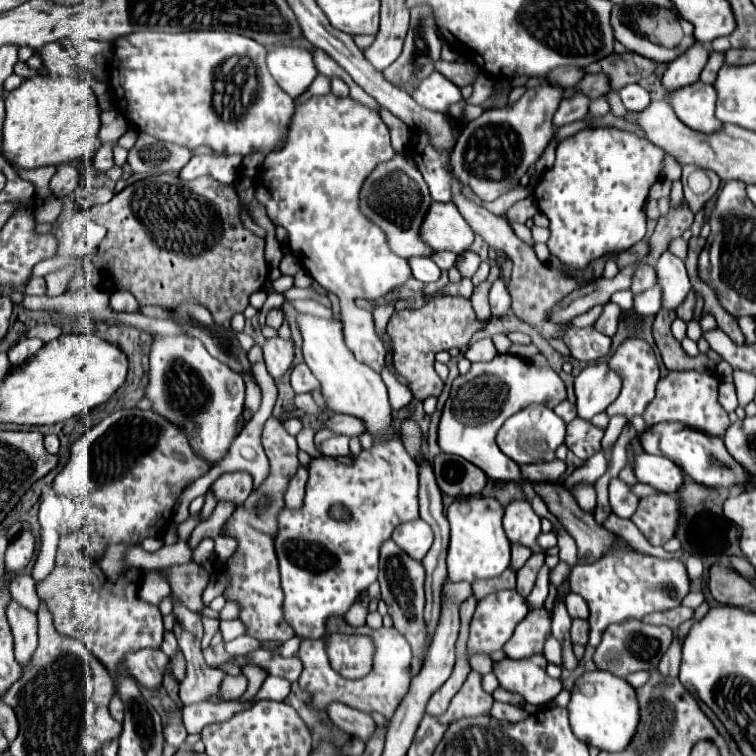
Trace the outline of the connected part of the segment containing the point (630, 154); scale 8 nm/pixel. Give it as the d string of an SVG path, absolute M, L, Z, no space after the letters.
M584 129L584 131L578 131L578 133L572 135L572 137L566 137L566 139L558 145L558 149L556 149L556 163L554 163L554 167L540 175L538 185L536 185L536 189L534 189L534 199L536 199L538 209L550 219L550 239L548 239L548 243L546 243L548 249L550 249L550 255L558 257L560 263L562 263L566 269L570 269L570 271L582 271L582 269L586 269L592 261L602 259L602 257L606 257L606 255L618 257L620 253L628 251L634 243L638 243L640 239L644 239L644 235L646 235L644 201L646 201L646 197L648 197L650 187L660 179L662 155L664 155L664 151L662 151L660 147L656 147L654 143L646 143L646 141L638 139L636 135L626 133L626 131L620 131L620 129Z

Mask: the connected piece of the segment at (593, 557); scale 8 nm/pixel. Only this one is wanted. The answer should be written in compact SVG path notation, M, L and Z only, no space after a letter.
M534 483L534 491L544 499L544 503L548 505L548 511L560 521L560 525L576 541L576 545L578 545L578 563L594 563L594 561L598 561L600 557L604 557L606 553L610 553L614 549L618 537L614 533L610 533L608 529L604 529L602 525L598 525L594 521L592 513L584 513L578 507L578 503L572 497L572 493L568 493L564 489L564 485L560 487L558 483Z

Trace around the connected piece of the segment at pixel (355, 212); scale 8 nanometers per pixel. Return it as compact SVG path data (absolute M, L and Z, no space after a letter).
M322 95L304 101L290 125L284 145L278 151L272 151L266 161L262 175L256 185L256 201L264 205L270 221L280 225L288 231L288 243L292 255L300 261L300 265L330 293L338 295L342 307L342 325L344 325L344 339L352 347L358 361L372 367L376 373L382 373L384 367L384 345L376 337L374 331L374 317L354 305L356 299L380 299L400 289L410 277L412 269L406 259L398 257L386 239L386 233L374 225L362 211L360 211L360 189L368 175L376 169L378 163L384 163L396 155L390 145L390 131L380 119L380 115L354 99L346 97L340 99L336 95Z

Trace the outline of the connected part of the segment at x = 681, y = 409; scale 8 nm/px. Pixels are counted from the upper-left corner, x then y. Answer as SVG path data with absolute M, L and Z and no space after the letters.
M670 371L664 379L660 379L656 397L648 405L648 411L644 413L644 421L648 427L654 427L664 421L680 421L692 429L700 429L710 435L724 435L728 429L728 413L720 407L716 395L718 395L718 383L720 379L716 375L698 373L698 371Z

